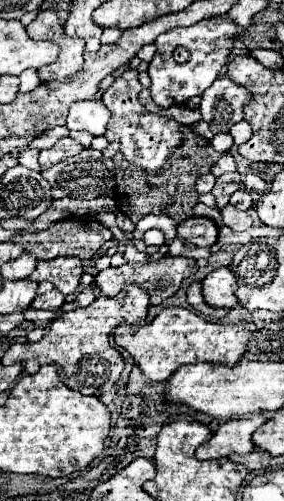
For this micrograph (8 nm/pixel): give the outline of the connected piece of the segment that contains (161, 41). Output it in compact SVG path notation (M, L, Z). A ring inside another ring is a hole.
M225 16L219 18L211 18L211 20L203 20L191 28L177 28L177 30L169 30L165 34L161 34L155 40L157 52L149 64L149 76L151 76L151 96L153 102L161 108L171 108L177 104L183 104L185 100L193 98L193 96L201 96L203 90L207 90L213 80L219 76L223 64L227 62L229 50L233 46L233 36L237 32L237 24L233 24L231 20L225 20ZM183 46L191 52L191 58L185 64L177 64L171 56L171 52Z

